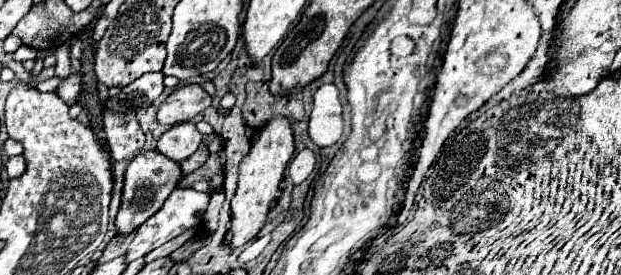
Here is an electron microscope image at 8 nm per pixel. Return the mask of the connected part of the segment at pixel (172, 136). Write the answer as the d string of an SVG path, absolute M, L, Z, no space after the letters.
M178 123L158 139L158 151L168 159L180 163L188 159L200 145L202 133L194 123Z

